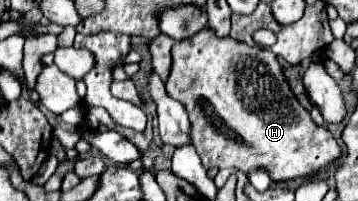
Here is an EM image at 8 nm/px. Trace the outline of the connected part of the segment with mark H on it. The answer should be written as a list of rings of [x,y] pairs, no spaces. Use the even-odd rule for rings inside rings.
[[[206,28],[188,40],[176,42],[172,54],[174,64],[166,80],[166,92],[186,108],[192,124],[192,144],[206,168],[238,168],[246,174],[264,168],[270,178],[278,182],[308,176],[340,156],[340,146],[332,134],[324,126],[314,124],[310,114],[298,104],[284,80],[276,56],[268,48],[248,46],[232,38],[218,38]]]

